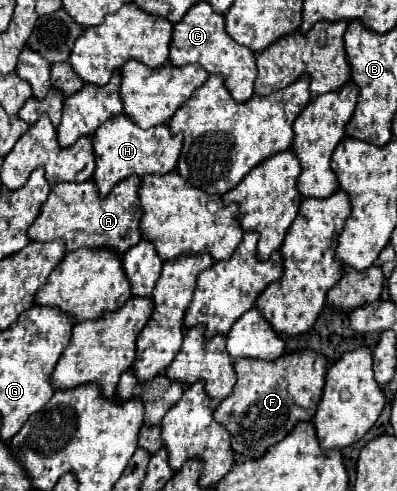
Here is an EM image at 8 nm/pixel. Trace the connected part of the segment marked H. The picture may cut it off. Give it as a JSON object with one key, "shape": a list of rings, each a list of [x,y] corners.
{"shape":[[[117,115],[103,123],[93,135],[93,155],[95,155],[95,173],[93,173],[93,183],[99,189],[99,197],[105,197],[115,183],[121,179],[127,179],[131,175],[145,177],[151,173],[165,175],[175,169],[175,163],[179,159],[183,135],[171,135],[167,125],[159,125],[153,129],[141,129],[137,127],[127,115]]]}

